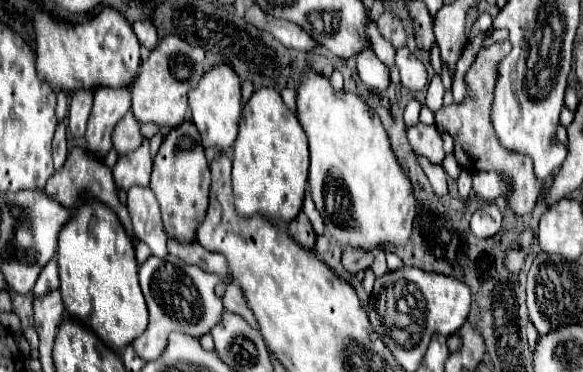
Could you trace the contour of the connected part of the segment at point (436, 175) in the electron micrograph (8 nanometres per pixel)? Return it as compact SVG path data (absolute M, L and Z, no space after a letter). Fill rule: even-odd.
M418 155L416 159L418 159L418 165L424 169L424 173L426 173L426 177L428 177L428 181L430 181L430 185L434 187L434 191L436 191L438 195L446 195L448 185L446 185L444 169L442 169L440 165L432 165L432 163L428 163L428 159L426 159L426 157L422 157L422 155Z

